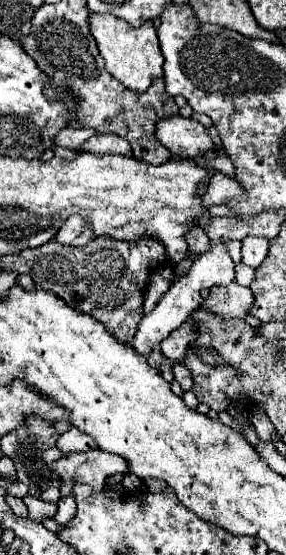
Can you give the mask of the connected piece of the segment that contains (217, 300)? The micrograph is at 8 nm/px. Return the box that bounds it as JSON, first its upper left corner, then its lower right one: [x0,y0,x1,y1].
[202,282,254,320]

